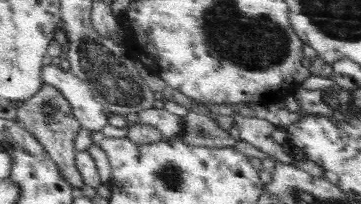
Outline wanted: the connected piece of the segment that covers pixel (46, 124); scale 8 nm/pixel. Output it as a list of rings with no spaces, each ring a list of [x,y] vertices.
[[[43,84],[41,92],[37,92],[33,98],[29,100],[21,100],[17,102],[19,104],[19,122],[27,124],[29,130],[35,134],[35,138],[43,144],[45,152],[59,164],[59,168],[65,172],[67,180],[77,188],[83,188],[85,186],[85,178],[83,174],[79,172],[77,168],[77,146],[75,146],[75,138],[77,138],[77,132],[81,126],[81,122],[77,120],[75,112],[73,112],[73,106],[71,102],[63,96],[63,92],[51,84]]]

